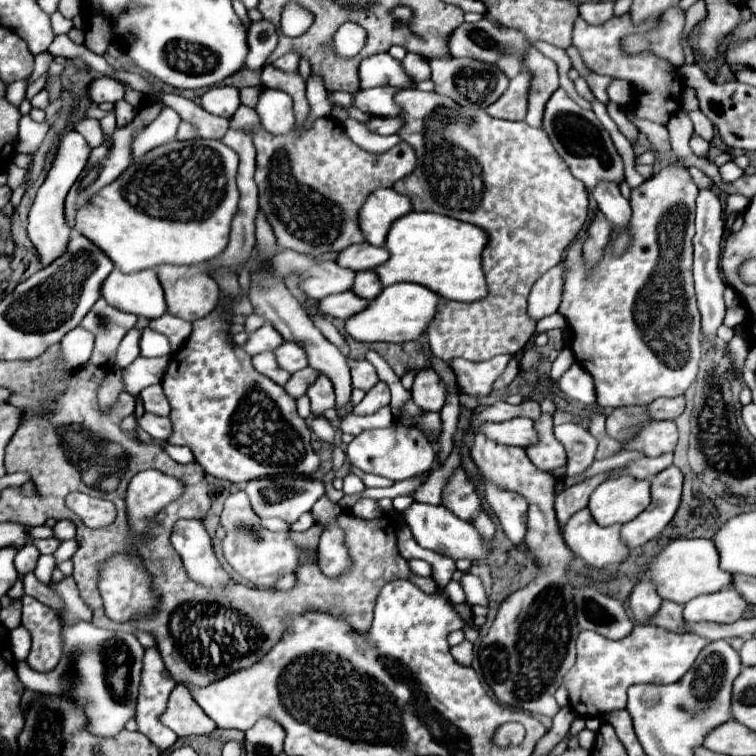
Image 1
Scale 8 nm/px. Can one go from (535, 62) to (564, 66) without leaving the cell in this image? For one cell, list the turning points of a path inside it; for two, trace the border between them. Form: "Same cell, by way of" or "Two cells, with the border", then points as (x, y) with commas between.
Two cells, with the border (534, 45), (544, 56), (551, 58), (556, 63), (557, 71), (559, 72), (560, 76)

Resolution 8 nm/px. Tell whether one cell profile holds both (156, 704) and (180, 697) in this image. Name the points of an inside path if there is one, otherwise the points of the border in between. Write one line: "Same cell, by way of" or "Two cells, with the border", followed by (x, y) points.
Two cells, with the border (177, 685), (169, 696), (165, 714), (160, 720), (164, 726), (173, 730), (176, 736), (179, 737)

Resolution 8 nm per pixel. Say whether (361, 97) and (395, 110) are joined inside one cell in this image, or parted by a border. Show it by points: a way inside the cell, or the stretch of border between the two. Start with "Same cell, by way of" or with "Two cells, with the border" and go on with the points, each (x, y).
Same cell, by way of (378, 102)

